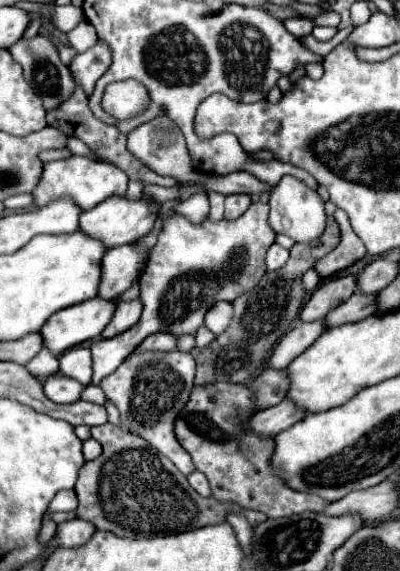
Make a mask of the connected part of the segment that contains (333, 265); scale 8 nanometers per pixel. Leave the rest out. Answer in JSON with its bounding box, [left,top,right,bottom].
[315,209,367,277]

